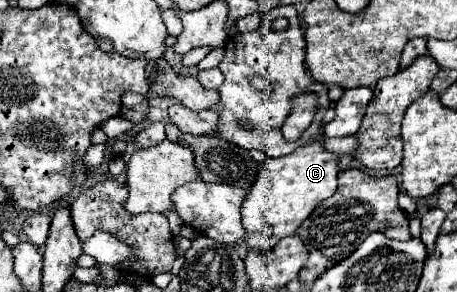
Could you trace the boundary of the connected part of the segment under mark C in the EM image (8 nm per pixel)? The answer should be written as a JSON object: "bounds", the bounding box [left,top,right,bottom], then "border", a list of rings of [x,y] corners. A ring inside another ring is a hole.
{"bounds":[241,138,339,252],"border":[[[323,138],[297,148],[289,156],[267,158],[241,206],[243,226],[247,230],[245,244],[259,252],[269,252],[281,238],[293,236],[313,208],[337,190],[337,174],[339,156],[325,150]]]}

